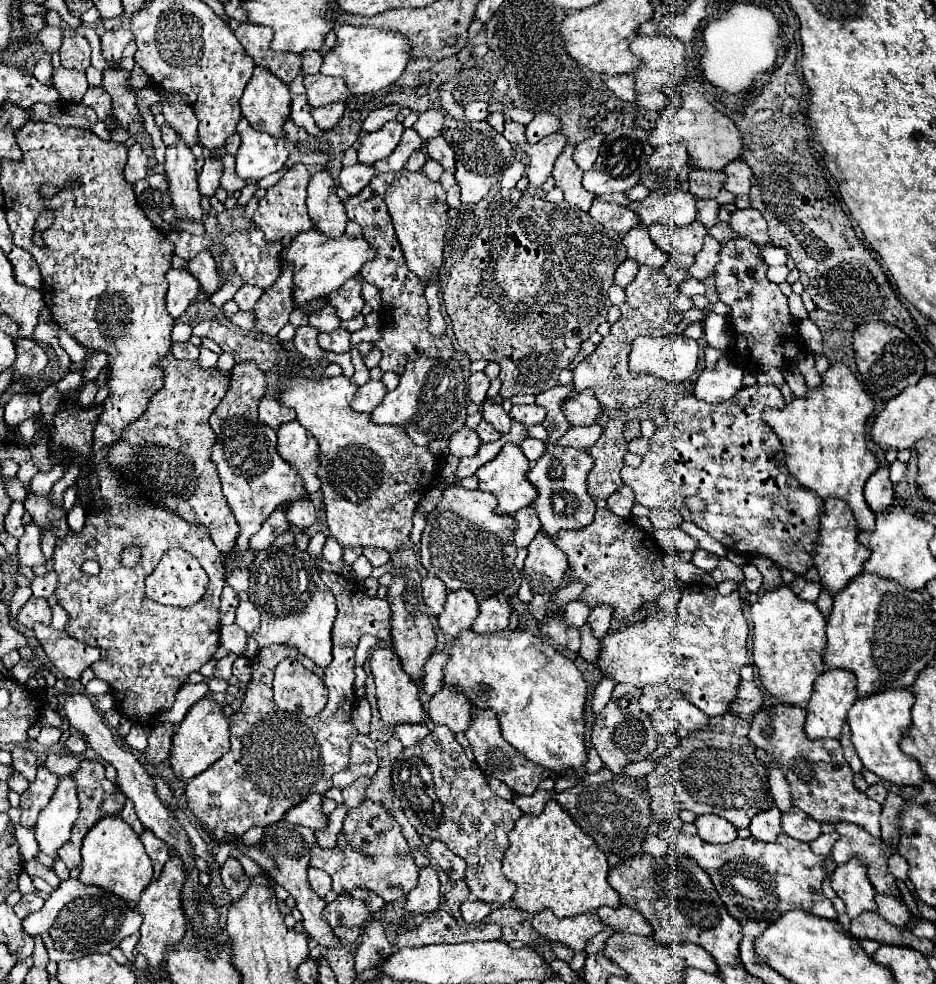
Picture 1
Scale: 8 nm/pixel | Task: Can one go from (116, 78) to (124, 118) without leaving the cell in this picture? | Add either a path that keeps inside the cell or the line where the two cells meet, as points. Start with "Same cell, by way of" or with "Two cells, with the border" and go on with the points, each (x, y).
Same cell, by way of (122, 114)

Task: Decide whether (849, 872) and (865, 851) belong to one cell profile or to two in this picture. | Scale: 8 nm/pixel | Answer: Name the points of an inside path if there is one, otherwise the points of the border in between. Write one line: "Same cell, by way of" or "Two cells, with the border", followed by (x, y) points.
Two cells, with the border (837, 866), (843, 865), (853, 858), (860, 860), (866, 866), (870, 881), (874, 885), (877, 894)

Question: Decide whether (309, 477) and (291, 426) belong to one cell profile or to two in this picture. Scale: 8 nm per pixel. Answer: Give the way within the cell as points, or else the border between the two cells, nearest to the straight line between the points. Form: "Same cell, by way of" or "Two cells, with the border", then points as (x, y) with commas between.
Same cell, by way of (305, 457), (299, 439)

